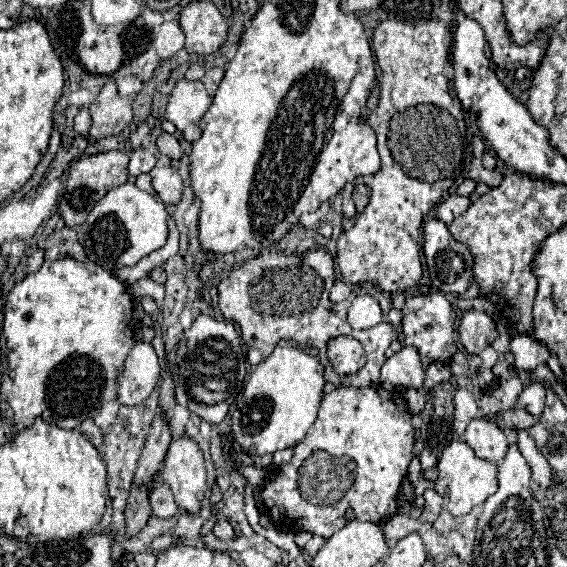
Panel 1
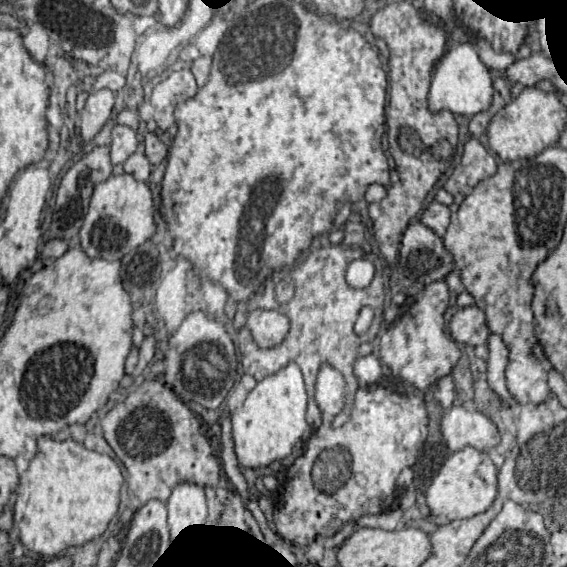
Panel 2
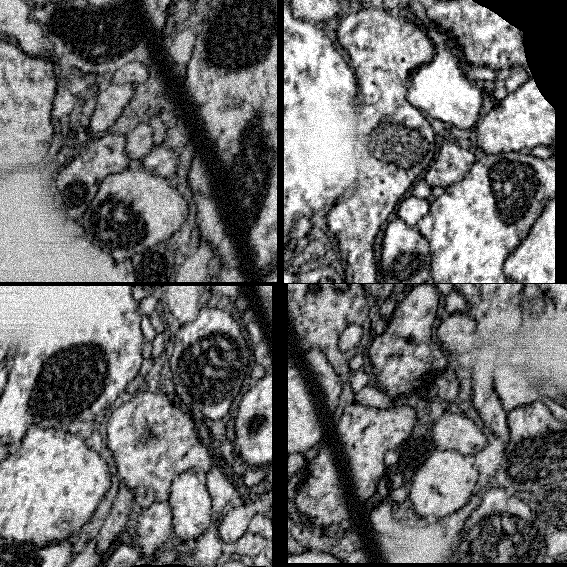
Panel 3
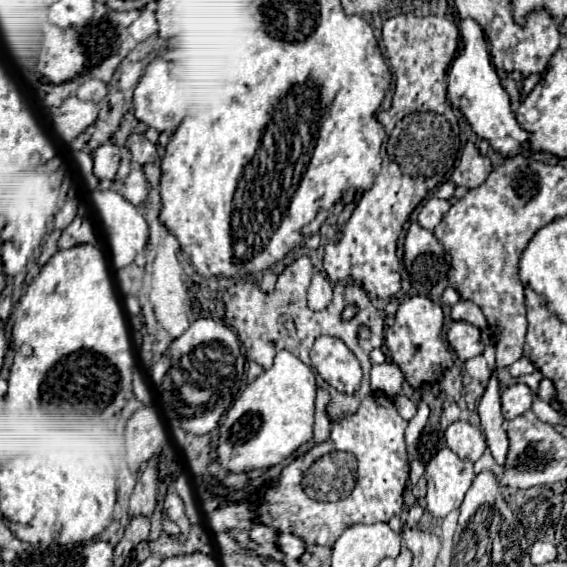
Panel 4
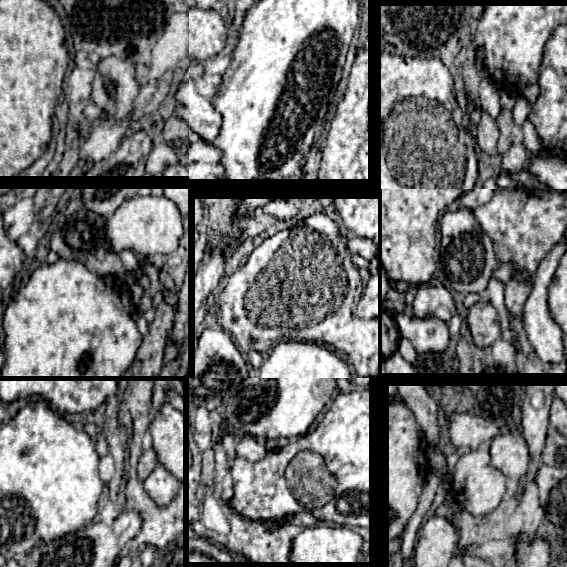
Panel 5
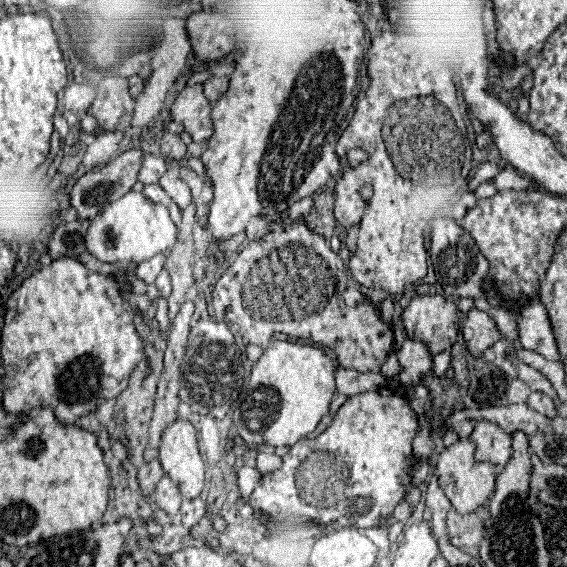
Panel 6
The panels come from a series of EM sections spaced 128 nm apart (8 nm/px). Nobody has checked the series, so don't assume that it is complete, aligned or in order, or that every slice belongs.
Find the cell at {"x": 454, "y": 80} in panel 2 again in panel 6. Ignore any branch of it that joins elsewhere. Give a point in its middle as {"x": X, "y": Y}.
{"x": 530, "y": 152}

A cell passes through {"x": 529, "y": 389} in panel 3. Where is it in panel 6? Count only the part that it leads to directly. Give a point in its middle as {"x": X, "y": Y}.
{"x": 539, "y": 402}

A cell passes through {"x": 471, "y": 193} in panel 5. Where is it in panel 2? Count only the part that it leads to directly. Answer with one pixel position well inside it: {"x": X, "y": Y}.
{"x": 437, "y": 217}

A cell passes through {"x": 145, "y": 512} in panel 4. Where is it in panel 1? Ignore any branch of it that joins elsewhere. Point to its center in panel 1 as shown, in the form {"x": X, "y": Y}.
{"x": 156, "y": 448}

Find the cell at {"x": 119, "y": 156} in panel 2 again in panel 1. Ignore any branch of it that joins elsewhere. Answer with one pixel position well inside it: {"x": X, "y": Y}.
{"x": 142, "y": 161}

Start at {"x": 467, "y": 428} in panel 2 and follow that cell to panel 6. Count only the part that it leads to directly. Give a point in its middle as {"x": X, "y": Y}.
{"x": 492, "y": 444}

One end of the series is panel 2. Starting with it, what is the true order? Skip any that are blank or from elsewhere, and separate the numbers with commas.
2, 3, 4, 1, 6, 5

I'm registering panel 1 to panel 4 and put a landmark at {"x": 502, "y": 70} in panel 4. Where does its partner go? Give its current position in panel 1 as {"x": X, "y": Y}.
{"x": 503, "y": 63}

